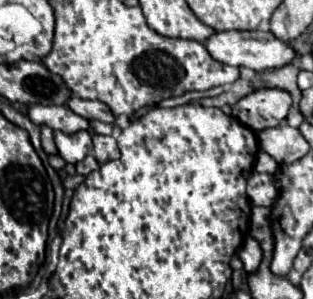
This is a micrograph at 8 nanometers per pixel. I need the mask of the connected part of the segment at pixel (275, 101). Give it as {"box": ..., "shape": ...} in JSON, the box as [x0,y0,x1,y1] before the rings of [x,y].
{"box":[232,88,292,132],"shape":[[[262,88],[232,106],[232,116],[254,132],[280,126],[292,106],[292,96],[280,88]]]}

